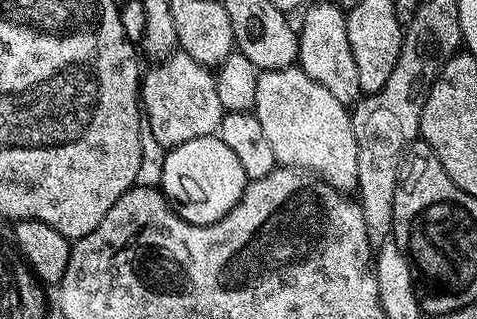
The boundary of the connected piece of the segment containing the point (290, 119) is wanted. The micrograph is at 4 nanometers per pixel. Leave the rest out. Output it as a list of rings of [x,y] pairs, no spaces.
[[[301,67],[263,71],[258,77],[254,107],[260,126],[264,126],[264,135],[272,146],[274,159],[281,167],[313,174],[339,190],[357,189],[356,134],[350,121],[351,113],[347,105],[336,102],[328,90],[318,82],[312,82]]]

